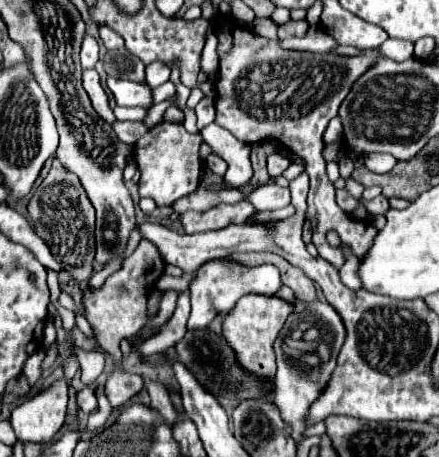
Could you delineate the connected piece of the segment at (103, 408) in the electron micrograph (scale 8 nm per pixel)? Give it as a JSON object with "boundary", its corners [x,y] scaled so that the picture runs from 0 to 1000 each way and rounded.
{"boundary":[[[228,860],[228,864],[219,864],[223,869],[223,899],[214,899],[210,908],[205,908],[205,926],[200,926],[200,947],[214,947],[214,943],[228,943],[237,930],[241,930],[241,921],[246,921],[246,912],[251,912],[251,899],[255,899],[255,891],[251,891],[251,882],[246,882],[246,873],[241,873],[241,864],[237,860]]]}

